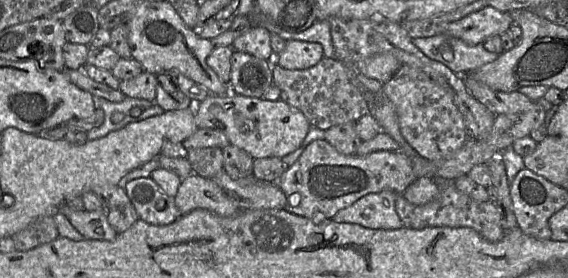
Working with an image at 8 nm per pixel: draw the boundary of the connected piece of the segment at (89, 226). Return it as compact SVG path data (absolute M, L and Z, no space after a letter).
M65 204L60 207L60 213L68 218L85 239L103 241L113 240L118 235L108 222L106 210L104 208L104 211L74 211Z

